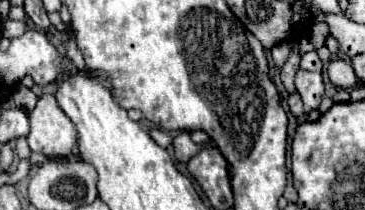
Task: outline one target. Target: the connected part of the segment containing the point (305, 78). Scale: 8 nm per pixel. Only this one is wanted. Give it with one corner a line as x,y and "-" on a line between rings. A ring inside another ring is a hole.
299,70
295,74
295,86
297,92
303,98
304,113
298,119
298,125
306,121
307,112
319,108
321,98
323,98
323,76
319,72
307,72
307,70

